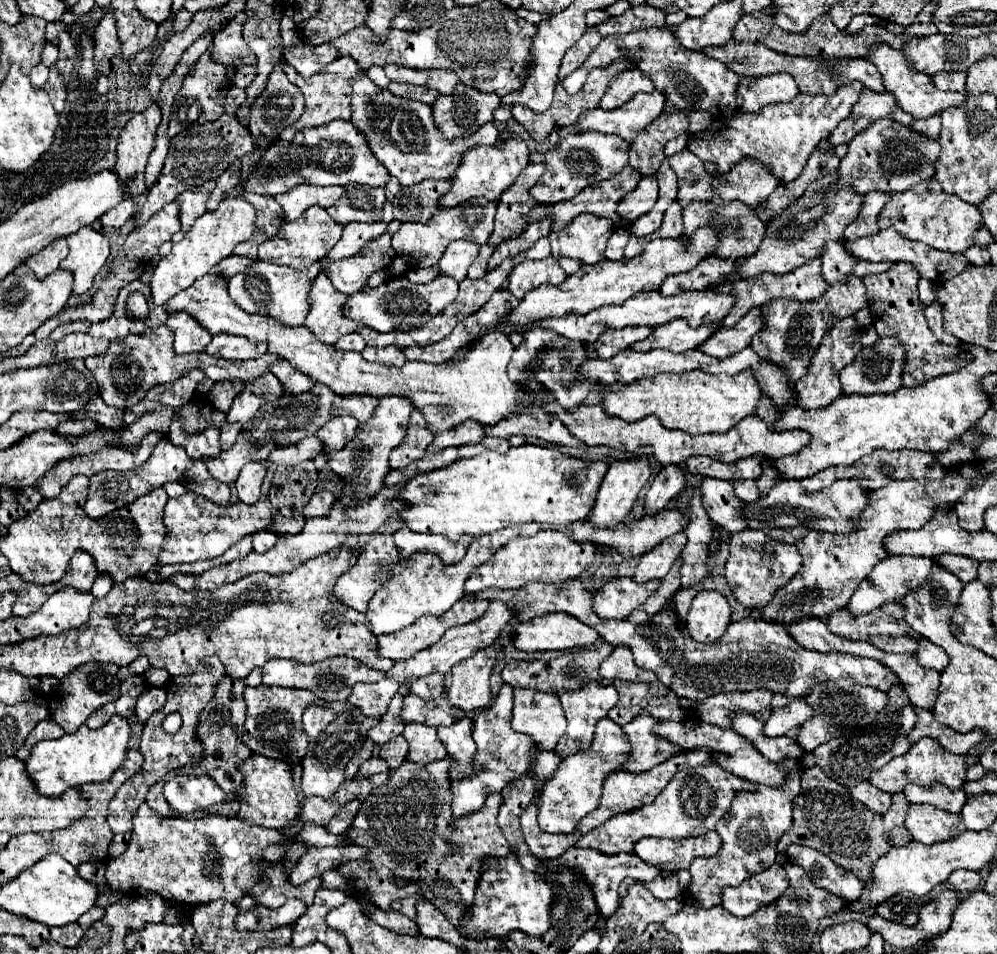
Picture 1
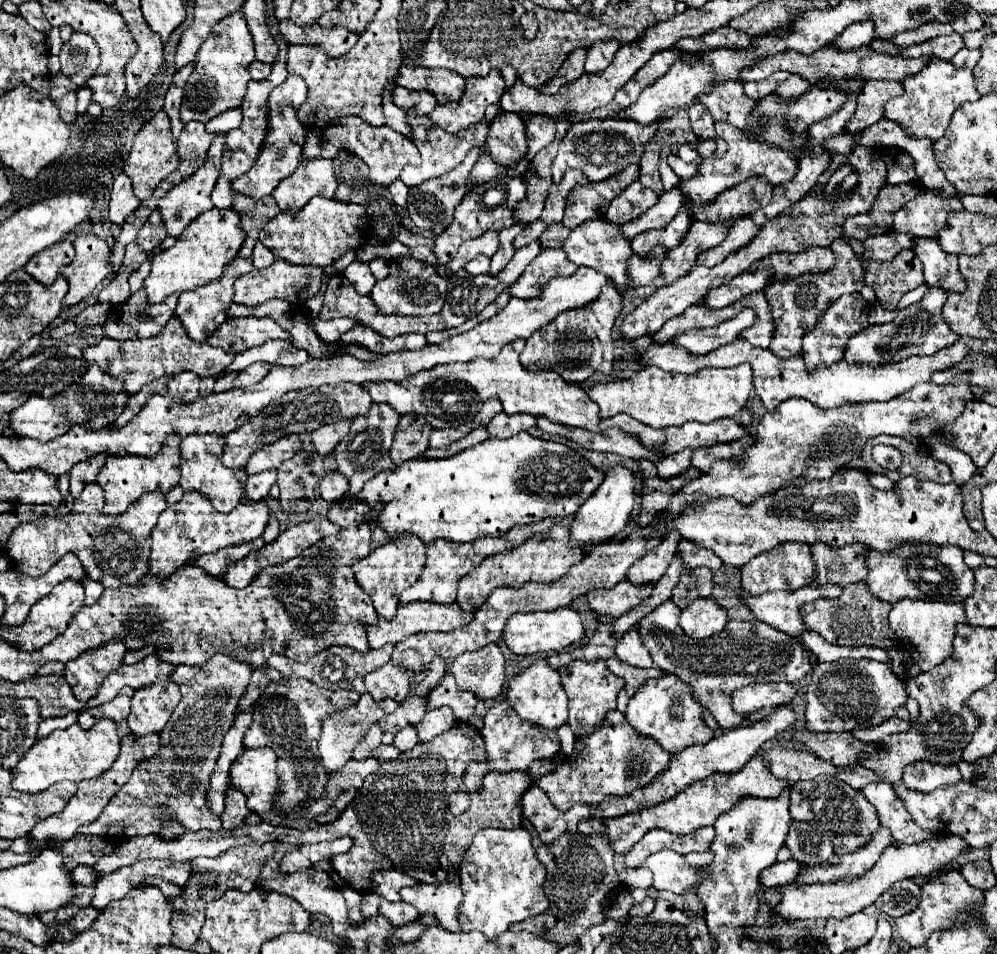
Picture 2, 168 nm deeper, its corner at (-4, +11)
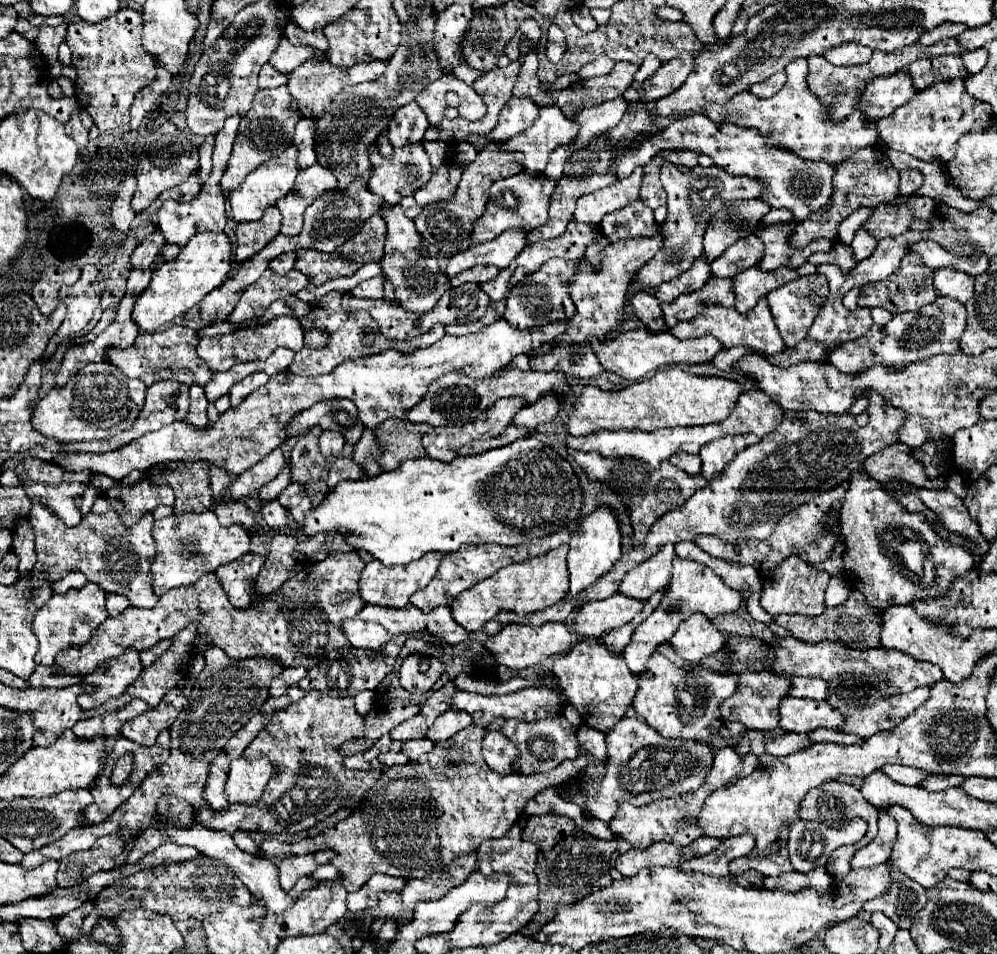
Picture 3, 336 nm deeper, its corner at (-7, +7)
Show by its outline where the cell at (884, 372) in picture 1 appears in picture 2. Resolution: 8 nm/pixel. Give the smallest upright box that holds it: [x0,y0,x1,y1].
[845,287,959,363]

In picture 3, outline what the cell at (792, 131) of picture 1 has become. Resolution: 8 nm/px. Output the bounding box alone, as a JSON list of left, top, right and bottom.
[638,163,762,289]

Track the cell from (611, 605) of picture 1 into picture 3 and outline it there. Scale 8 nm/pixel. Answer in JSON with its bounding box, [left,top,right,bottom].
[574,593,644,637]

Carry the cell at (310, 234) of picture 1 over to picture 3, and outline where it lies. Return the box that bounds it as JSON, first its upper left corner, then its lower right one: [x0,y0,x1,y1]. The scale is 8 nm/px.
[296,213,386,285]

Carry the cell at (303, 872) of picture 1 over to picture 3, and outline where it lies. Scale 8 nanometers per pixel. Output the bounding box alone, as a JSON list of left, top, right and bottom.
[278,850,335,891]

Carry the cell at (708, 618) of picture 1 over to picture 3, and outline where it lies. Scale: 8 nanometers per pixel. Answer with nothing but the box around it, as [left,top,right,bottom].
[668,613,726,663]

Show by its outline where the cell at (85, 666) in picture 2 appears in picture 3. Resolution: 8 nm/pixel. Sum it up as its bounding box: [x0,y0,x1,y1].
[78,649,142,709]

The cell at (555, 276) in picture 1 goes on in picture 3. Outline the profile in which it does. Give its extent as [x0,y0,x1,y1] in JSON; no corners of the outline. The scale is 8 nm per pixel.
[502,259,576,329]

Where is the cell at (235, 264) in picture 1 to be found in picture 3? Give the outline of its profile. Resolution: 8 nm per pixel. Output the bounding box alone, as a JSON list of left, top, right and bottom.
[270,253,296,275]

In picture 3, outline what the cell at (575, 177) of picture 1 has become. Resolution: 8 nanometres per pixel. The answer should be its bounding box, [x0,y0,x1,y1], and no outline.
[616,113,834,221]

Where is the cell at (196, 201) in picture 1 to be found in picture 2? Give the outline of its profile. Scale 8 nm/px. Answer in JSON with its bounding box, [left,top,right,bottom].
[157,143,223,237]

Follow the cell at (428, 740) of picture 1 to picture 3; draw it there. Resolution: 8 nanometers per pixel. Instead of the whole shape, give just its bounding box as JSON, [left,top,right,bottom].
[428,709,472,743]

